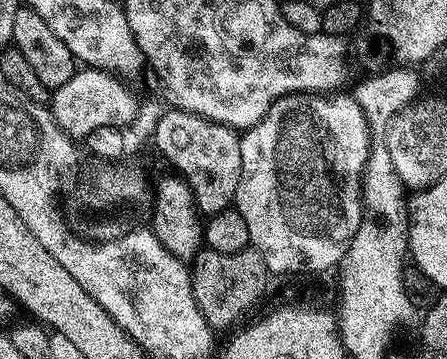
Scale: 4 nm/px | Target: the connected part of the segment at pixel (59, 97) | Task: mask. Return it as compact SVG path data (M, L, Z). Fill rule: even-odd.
M82 67L71 82L52 89L51 111L58 126L74 138L83 138L99 126L115 126L124 129L137 116L137 96L124 84L120 75L103 68Z

